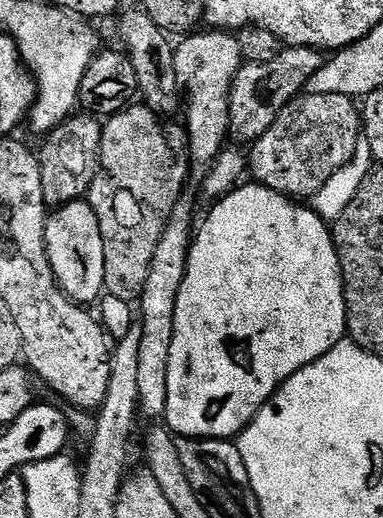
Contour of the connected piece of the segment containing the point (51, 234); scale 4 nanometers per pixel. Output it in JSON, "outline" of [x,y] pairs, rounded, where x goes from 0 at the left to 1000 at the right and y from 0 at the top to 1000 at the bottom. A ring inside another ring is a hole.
{"outline":[[[222,390],[183,392],[131,409],[117,442],[117,473],[144,542],[193,585],[238,589],[272,568],[274,473],[253,411]]]}

